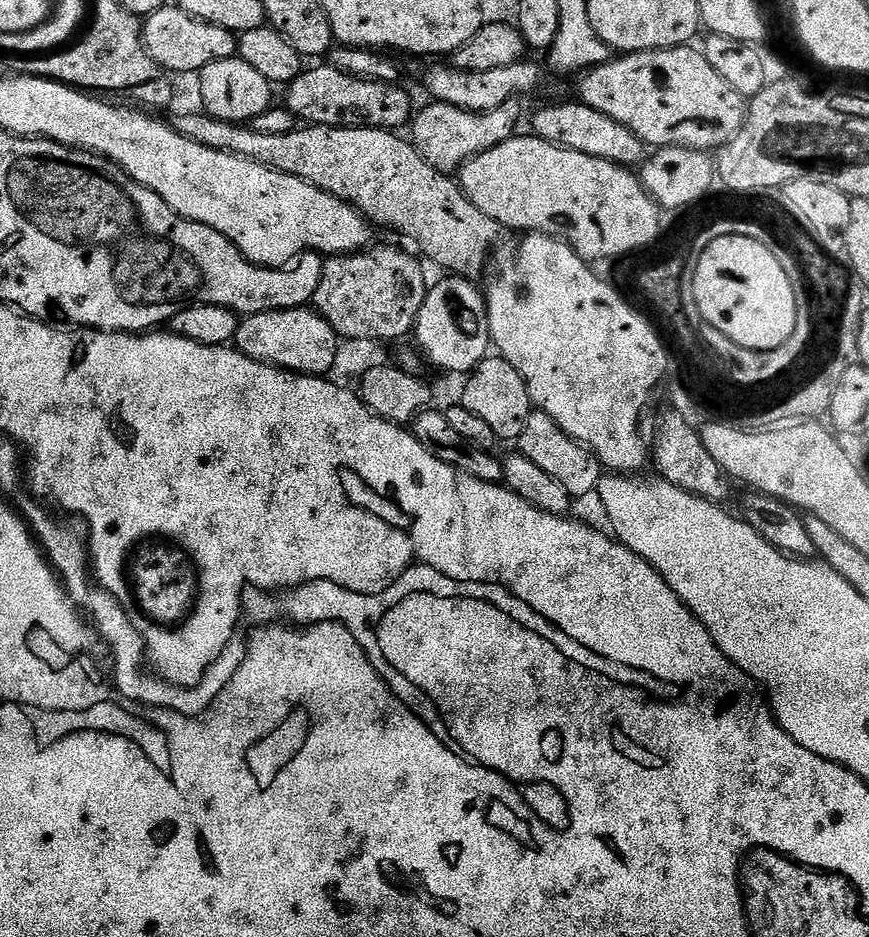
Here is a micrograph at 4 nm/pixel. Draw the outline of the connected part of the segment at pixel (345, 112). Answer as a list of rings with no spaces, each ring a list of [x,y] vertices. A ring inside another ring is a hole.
[[[325,66],[325,68],[312,68],[301,71],[298,78],[294,78],[286,85],[288,102],[286,108],[297,121],[308,126],[318,128],[382,128],[385,130],[400,130],[409,123],[414,115],[412,100],[408,92],[400,88],[399,83],[383,84],[381,80],[363,80],[357,76],[347,76],[342,70]]]

